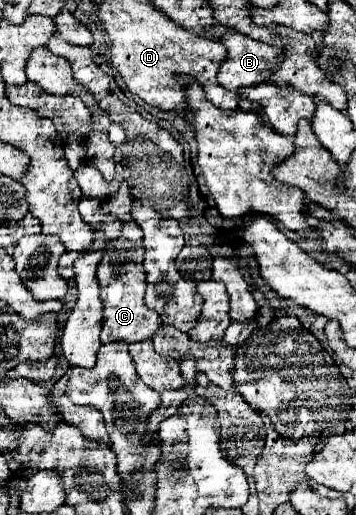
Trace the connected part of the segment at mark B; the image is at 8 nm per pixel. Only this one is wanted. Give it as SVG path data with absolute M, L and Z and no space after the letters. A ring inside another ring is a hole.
M236 31L224 35L222 43L228 49L228 59L220 67L218 83L228 91L270 81L274 69L278 69L282 61L280 47L254 41Z

